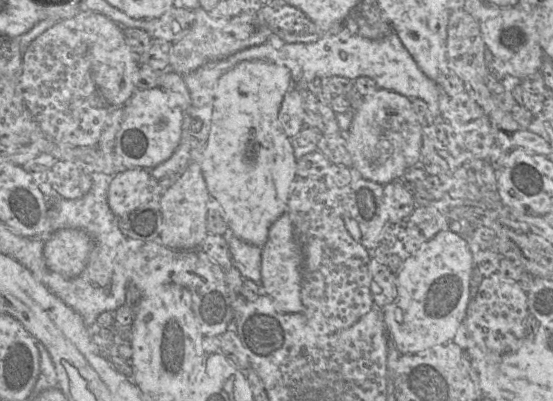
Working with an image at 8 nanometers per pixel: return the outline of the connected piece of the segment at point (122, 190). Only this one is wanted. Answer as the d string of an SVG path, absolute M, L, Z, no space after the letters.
M123 169L112 176L112 180L108 188L107 199L111 211L117 217L121 217L135 210L145 202L151 199L157 199L157 184L147 169Z

